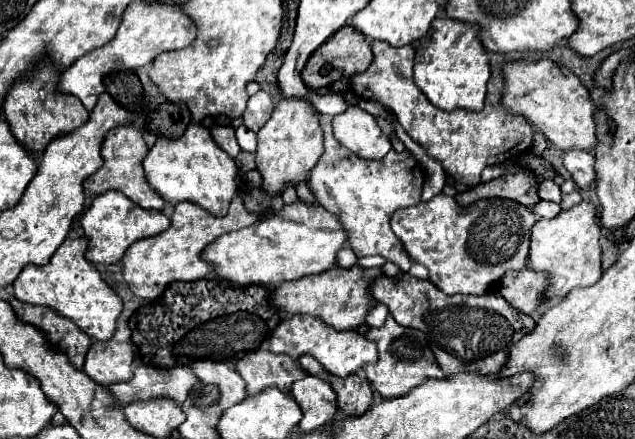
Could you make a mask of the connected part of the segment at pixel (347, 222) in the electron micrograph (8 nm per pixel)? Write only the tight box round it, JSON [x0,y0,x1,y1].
[307,117,423,273]

